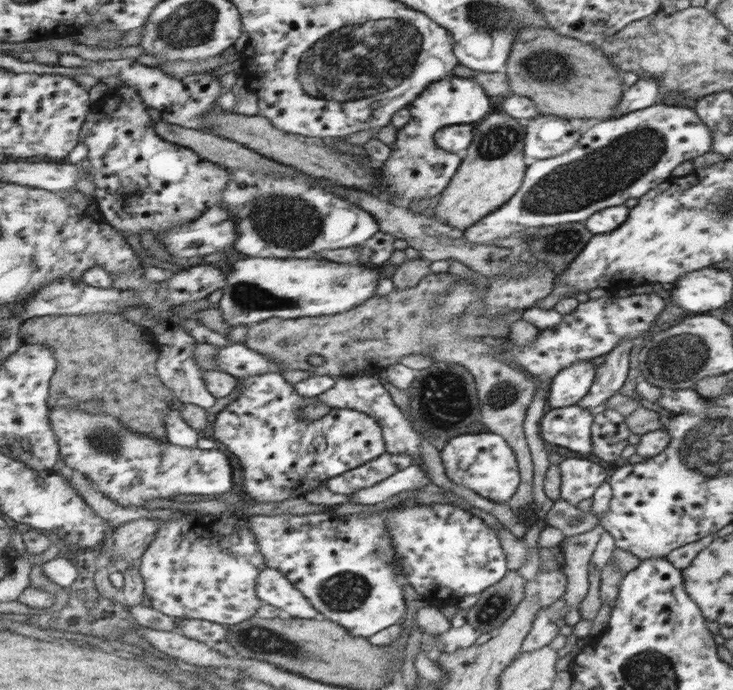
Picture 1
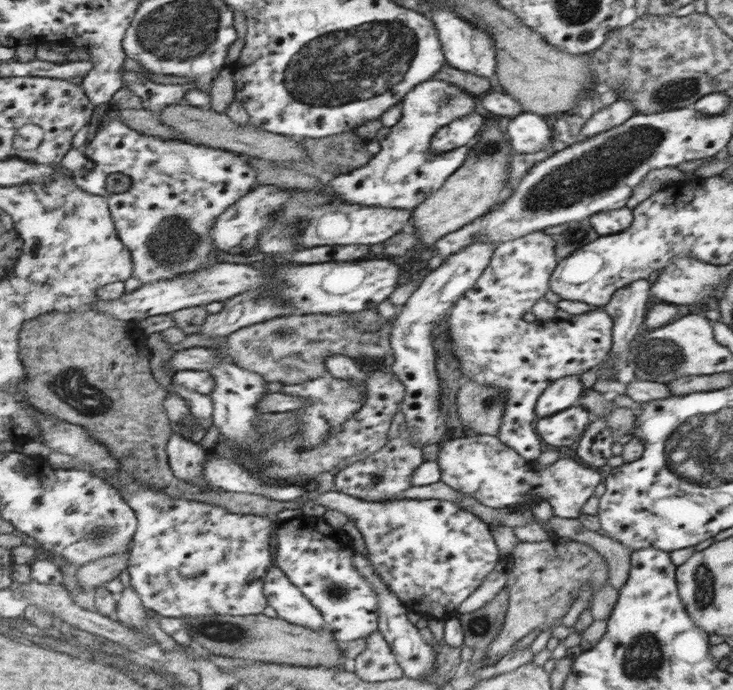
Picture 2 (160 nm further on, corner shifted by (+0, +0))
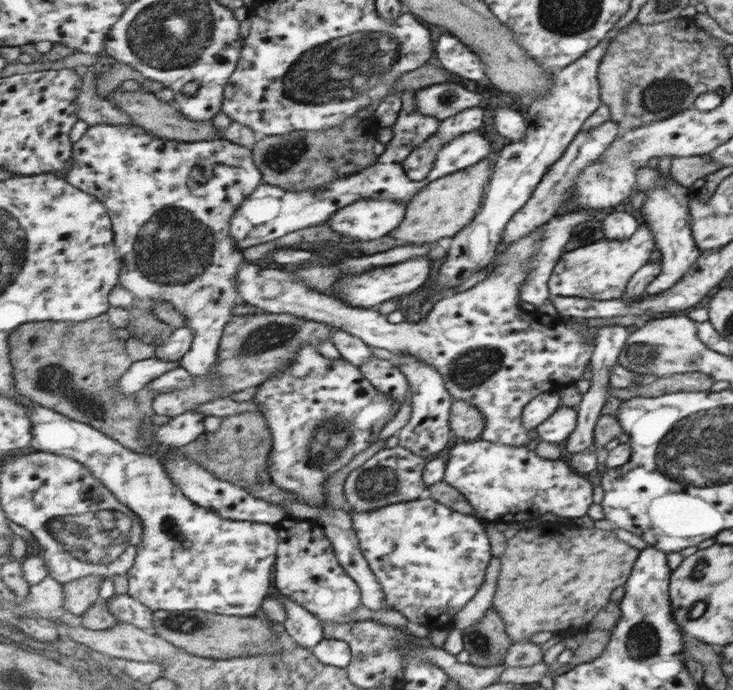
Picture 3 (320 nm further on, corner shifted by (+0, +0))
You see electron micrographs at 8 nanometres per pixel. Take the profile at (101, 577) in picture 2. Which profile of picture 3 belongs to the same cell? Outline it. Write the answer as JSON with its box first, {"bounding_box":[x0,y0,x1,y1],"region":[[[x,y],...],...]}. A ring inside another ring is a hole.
{"bounding_box":[64,576,106,616],"region":[[[83,576],[80,579],[64,583],[65,608],[75,616],[83,616],[99,599],[100,588],[106,576]]]}

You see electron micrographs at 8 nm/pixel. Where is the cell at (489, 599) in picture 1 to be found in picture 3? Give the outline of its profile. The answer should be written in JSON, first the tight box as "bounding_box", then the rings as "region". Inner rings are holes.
{"bounding_box":[464,608,513,667],"region":[[[490,608],[485,618],[465,630],[464,633],[465,648],[470,654],[470,664],[477,667],[493,667],[503,665],[505,662],[505,656],[513,644],[512,638],[506,631],[505,621],[501,618],[501,615],[494,609]]]}

